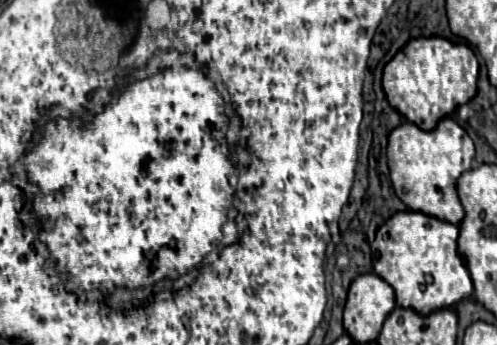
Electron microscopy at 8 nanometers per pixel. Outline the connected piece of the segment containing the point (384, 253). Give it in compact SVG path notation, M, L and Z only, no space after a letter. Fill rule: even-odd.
M400 211L376 231L372 243L374 271L390 283L400 307L426 315L442 307L454 307L474 291L470 273L458 255L456 239L456 225L416 211Z

